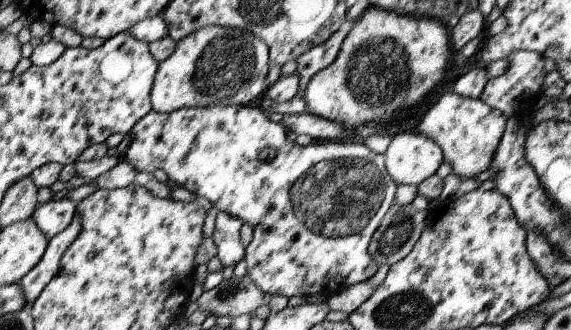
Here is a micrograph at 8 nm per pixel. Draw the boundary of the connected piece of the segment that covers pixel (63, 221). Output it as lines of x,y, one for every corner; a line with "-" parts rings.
63,198
39,205
31,218
50,240
71,225
76,211
77,205
70,199

